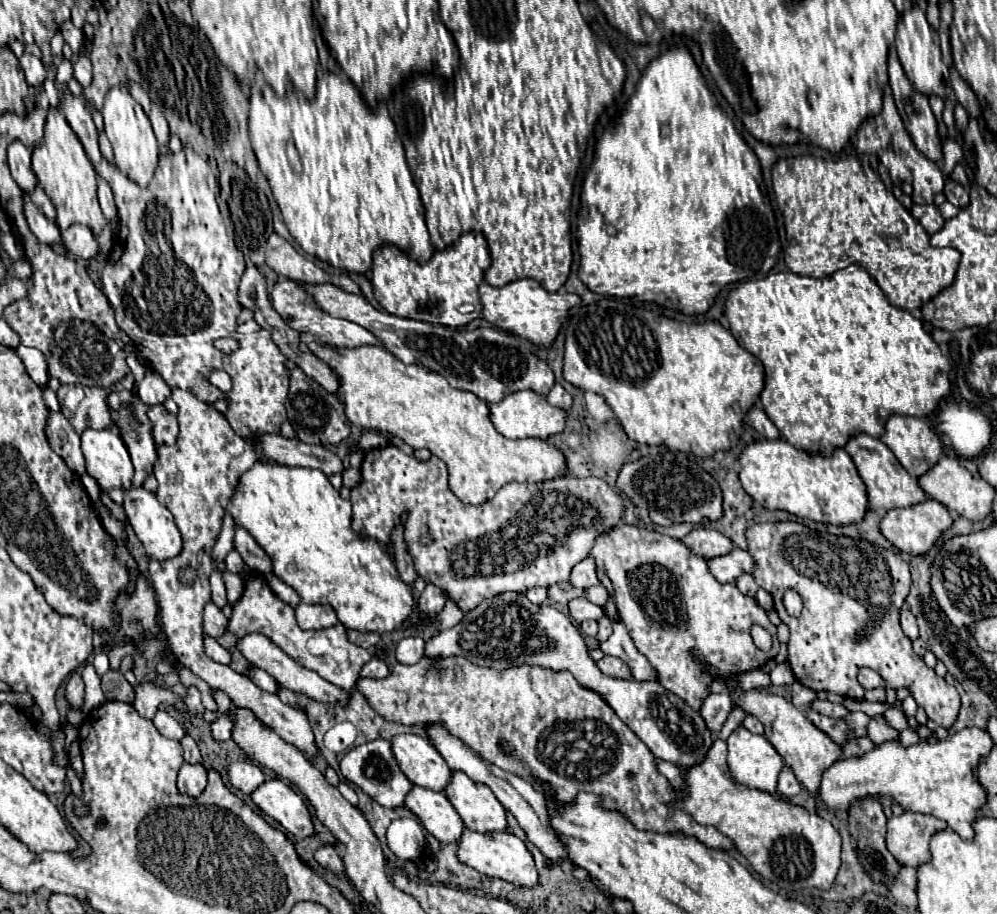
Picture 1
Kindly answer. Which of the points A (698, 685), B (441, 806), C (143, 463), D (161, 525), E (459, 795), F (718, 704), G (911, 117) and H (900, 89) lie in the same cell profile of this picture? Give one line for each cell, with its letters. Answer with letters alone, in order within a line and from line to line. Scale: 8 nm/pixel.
A
B
C
D
E
F
G H

